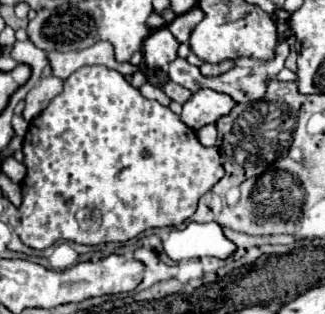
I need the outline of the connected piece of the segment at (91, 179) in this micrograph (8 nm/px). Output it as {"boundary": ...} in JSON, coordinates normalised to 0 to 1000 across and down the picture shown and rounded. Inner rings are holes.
{"boundary":[[[249,213],[237,220],[225,239],[212,239],[212,252],[200,252],[200,277],[194,290],[151,328],[151,341],[95,385],[89,417],[77,430],[77,455],[71,455],[71,487],[77,487],[77,532],[83,532],[83,564],[65,589],[71,602],[71,646],[58,659],[58,697],[65,697],[65,768],[102,793],[138,793],[151,780],[163,780],[182,761],[206,761],[206,768],[231,768],[249,780],[305,780],[335,771],[382,774],[422,755],[434,736],[446,729],[471,729],[471,723],[545,723],[557,717],[575,691],[588,691],[606,666],[606,640],[625,615],[637,615],[686,557],[692,538],[680,532],[674,506],[662,487],[637,487],[637,468],[625,468],[606,436],[600,417],[582,411],[520,341],[489,334],[483,322],[458,322],[446,315],[428,283],[415,283],[366,226],[335,220],[335,213]],[[243,672],[274,672],[274,685],[305,685],[305,704],[280,704],[274,697],[274,723],[249,723],[237,678]]]}

